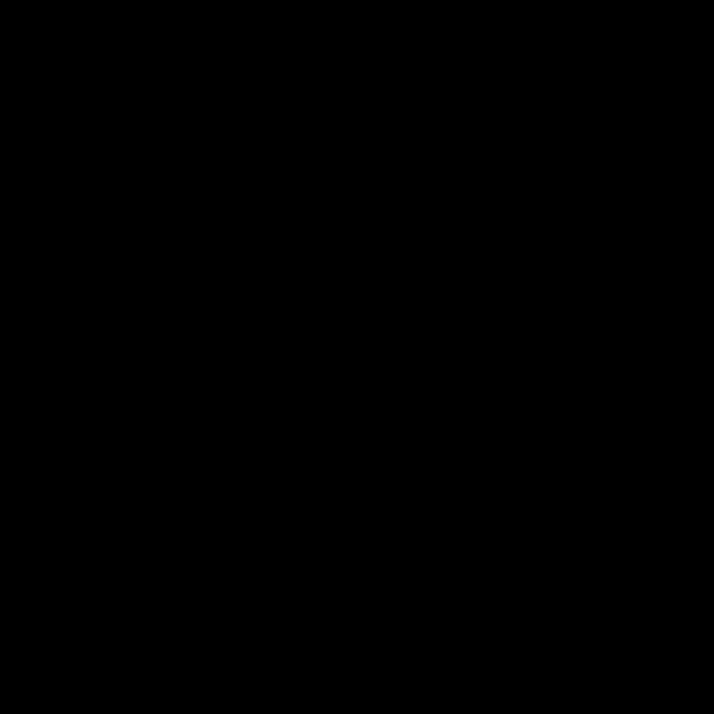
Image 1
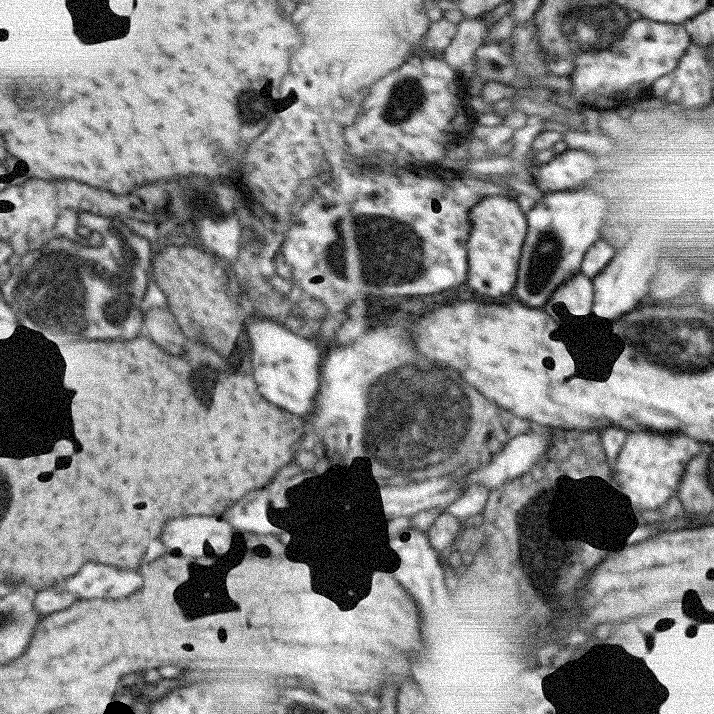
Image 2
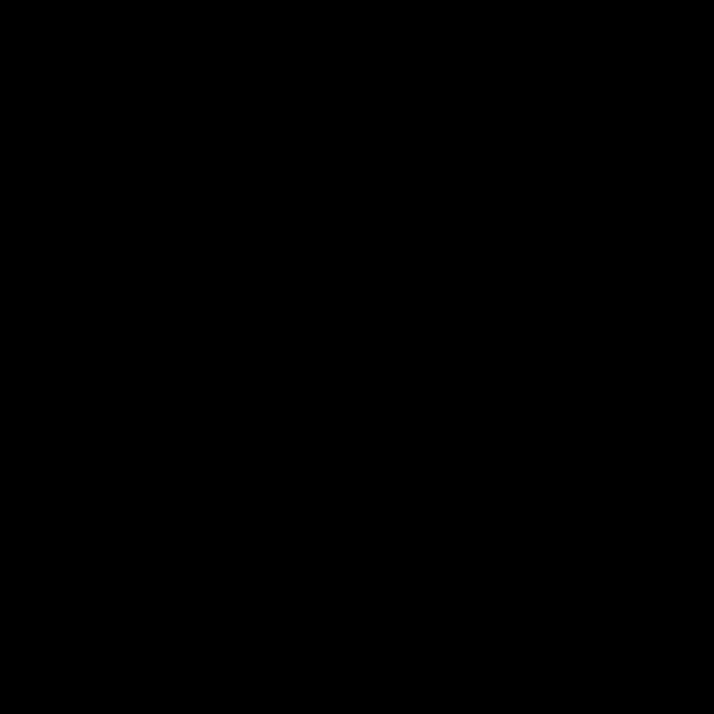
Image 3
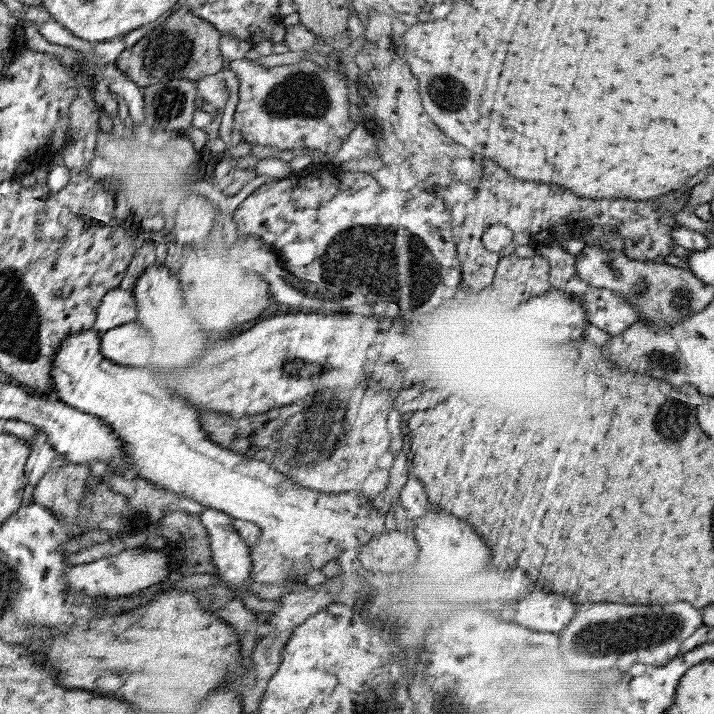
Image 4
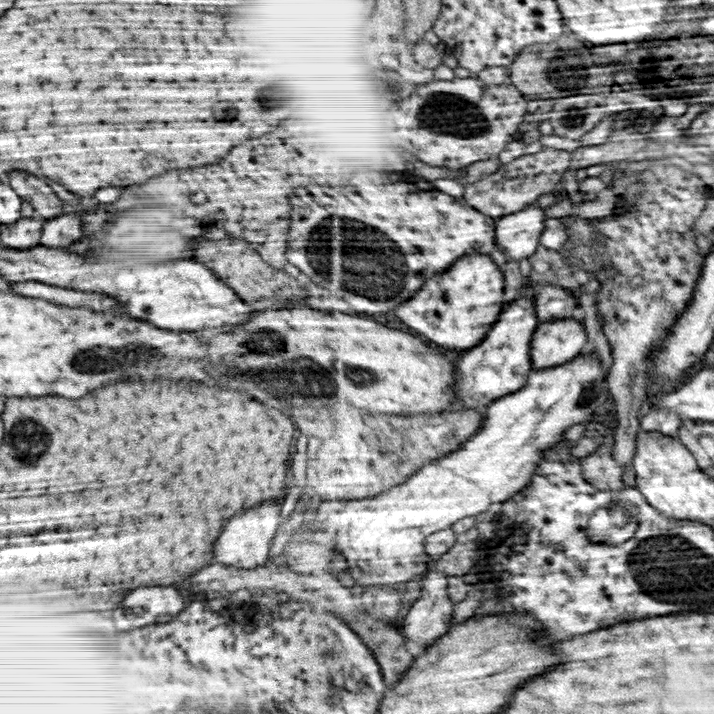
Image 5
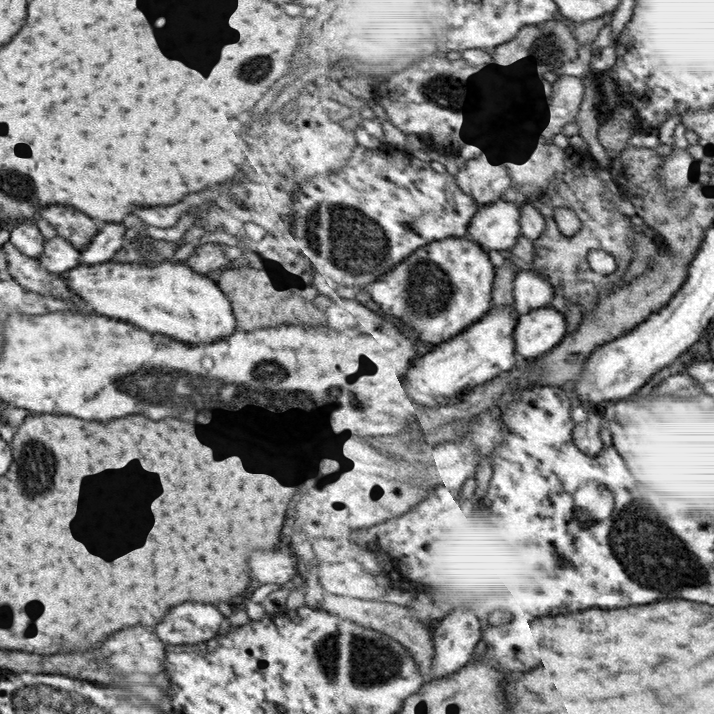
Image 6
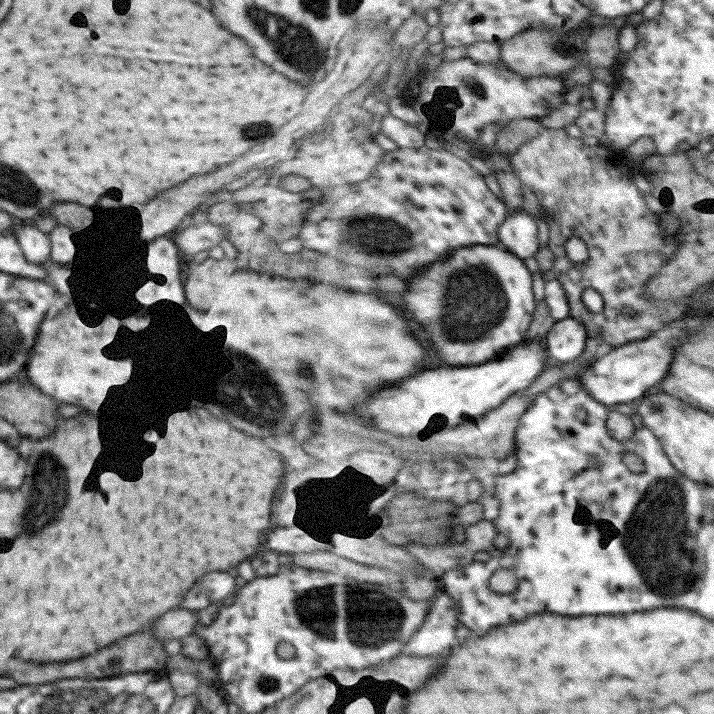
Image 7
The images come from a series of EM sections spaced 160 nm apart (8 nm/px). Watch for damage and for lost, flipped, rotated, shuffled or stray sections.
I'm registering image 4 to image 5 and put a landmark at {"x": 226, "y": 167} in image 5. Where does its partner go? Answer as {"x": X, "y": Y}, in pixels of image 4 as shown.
{"x": 506, "y": 180}

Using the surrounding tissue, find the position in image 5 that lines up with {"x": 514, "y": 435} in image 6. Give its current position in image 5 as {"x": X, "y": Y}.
{"x": 521, "y": 460}

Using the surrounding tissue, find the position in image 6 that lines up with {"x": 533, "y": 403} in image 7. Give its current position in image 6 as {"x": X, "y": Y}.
{"x": 497, "y": 403}

